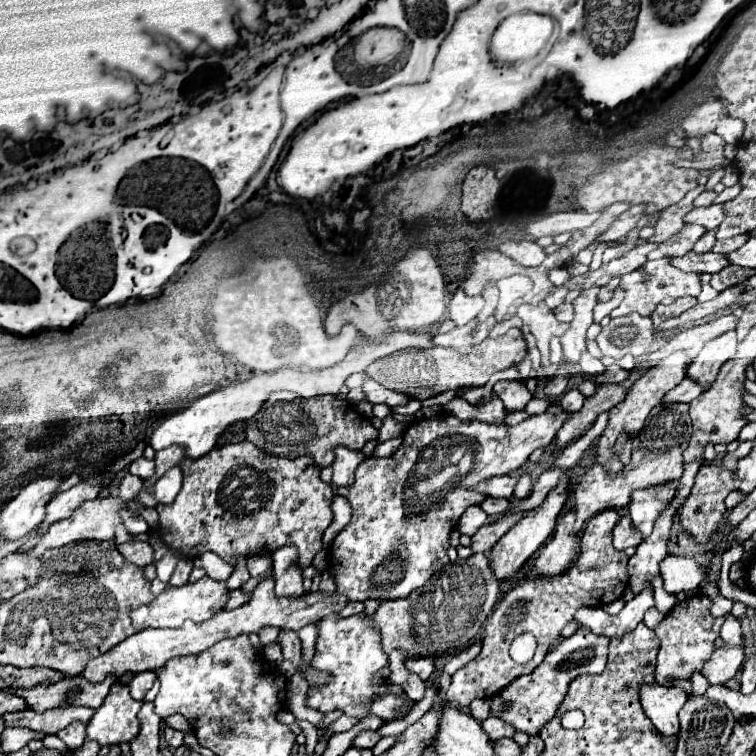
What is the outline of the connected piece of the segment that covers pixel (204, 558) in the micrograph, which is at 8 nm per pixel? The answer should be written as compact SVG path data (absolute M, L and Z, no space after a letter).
M203 553L203 555L195 557L193 563L195 563L195 567L203 567L207 571L207 575L215 581L227 581L227 577L233 571L233 567L227 565L223 559L219 559L215 553Z

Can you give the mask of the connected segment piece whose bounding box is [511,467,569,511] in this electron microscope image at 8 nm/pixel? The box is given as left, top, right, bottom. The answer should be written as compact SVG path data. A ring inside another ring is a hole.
M551 467L551 469L547 469L545 473L541 473L541 477L539 477L539 479L535 481L535 485L533 485L531 495L529 495L527 499L523 499L519 505L515 505L511 511L529 511L529 509L539 507L539 505L543 503L543 499L547 497L547 493L549 493L551 489L555 489L555 485L559 483L559 479L561 479L563 475L567 475L567 471L569 471L569 469Z

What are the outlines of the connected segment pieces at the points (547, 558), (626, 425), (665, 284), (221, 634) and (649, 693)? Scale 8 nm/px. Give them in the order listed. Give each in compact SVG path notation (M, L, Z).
M575 509L561 513L557 519L555 533L551 539L537 551L533 569L539 575L559 575L571 567L571 561L579 555L579 535L573 533Z
M675 351L675 353L671 353L669 357L665 357L665 359L661 359L661 361L649 363L649 367L645 369L645 373L631 385L631 389L627 391L625 399L623 399L615 409L609 411L607 429L603 431L603 435L601 435L601 439L599 439L599 445L597 445L597 463L599 463L599 465L603 465L609 473L617 473L619 469L623 469L623 463L621 463L619 459L615 459L613 453L611 453L611 447L613 447L613 443L617 441L619 433L621 433L621 431L627 431L629 435L633 435L635 431L639 431L639 429L643 427L643 423L645 423L649 411L661 401L661 397L685 379L689 363L691 363L691 359L689 359L687 351Z
M659 259L659 261L649 261L649 267L641 267L639 271L621 277L621 285L625 291L625 297L617 309L617 315L629 315L629 313L639 313L645 317L651 317L655 307L663 301L663 297L681 297L681 295L691 295L697 297L701 293L701 279L699 273L685 273L677 267L671 265L671 259Z
M265 579L255 587L249 603L245 603L237 609L231 609L231 611L223 609L223 611L215 613L215 617L211 617L209 621L203 621L203 623L187 621L179 629L143 629L143 631L135 633L133 637L127 637L127 641L123 641L121 645L115 645L115 649L95 657L95 661L89 661L87 669L83 671L83 677L87 677L89 681L103 681L103 677L107 673L115 673L117 677L121 677L125 671L131 671L131 673L157 671L173 657L201 653L225 637L237 637L241 633L245 633L245 635L259 633L265 625L297 631L309 623L317 623L319 619L327 617L331 613L331 607L339 611L341 607L345 607L345 603L347 601L343 601L343 597L335 597L335 595L325 597L319 591L311 593L307 597L279 599L273 595L273 579Z
M661 685L641 687L641 705L663 737L677 737L679 733L679 709L687 701L687 693L679 687L663 689Z

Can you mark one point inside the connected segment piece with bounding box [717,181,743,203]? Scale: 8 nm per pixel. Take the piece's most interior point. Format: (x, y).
(728, 193)

